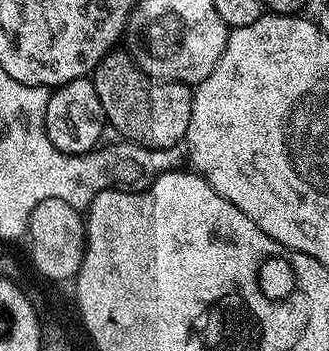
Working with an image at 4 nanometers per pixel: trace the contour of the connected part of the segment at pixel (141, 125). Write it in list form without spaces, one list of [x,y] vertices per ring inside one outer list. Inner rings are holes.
[[[125,51],[106,53],[100,60],[93,74],[97,87],[97,99],[101,99],[103,116],[106,124],[111,125],[120,134],[122,140],[133,145],[144,145],[154,149],[168,149],[180,144],[189,131],[189,119],[193,115],[193,89],[190,85],[183,85],[179,81],[157,81],[142,73],[135,66],[135,61]]]

